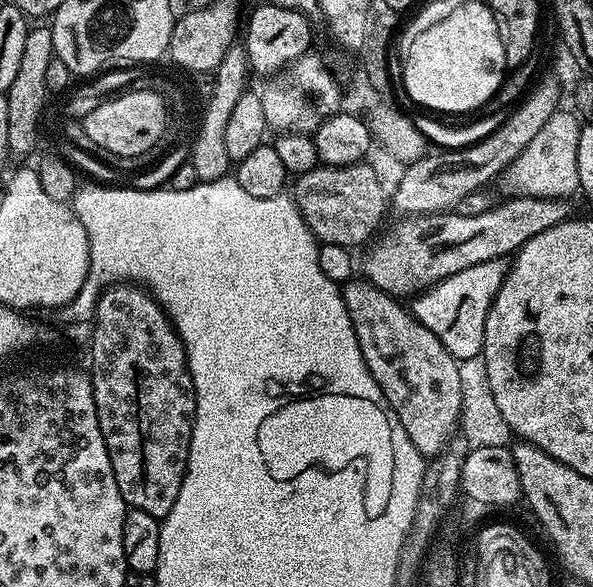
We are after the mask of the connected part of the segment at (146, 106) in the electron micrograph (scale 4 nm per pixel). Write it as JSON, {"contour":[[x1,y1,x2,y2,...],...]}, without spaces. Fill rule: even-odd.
{"contour":[[124,90,111,98,101,99,96,108,85,116,82,127,87,143,91,146,102,146,102,150,110,150,110,154,141,156,165,139,163,136,168,128,168,114,169,105,158,93]]}

